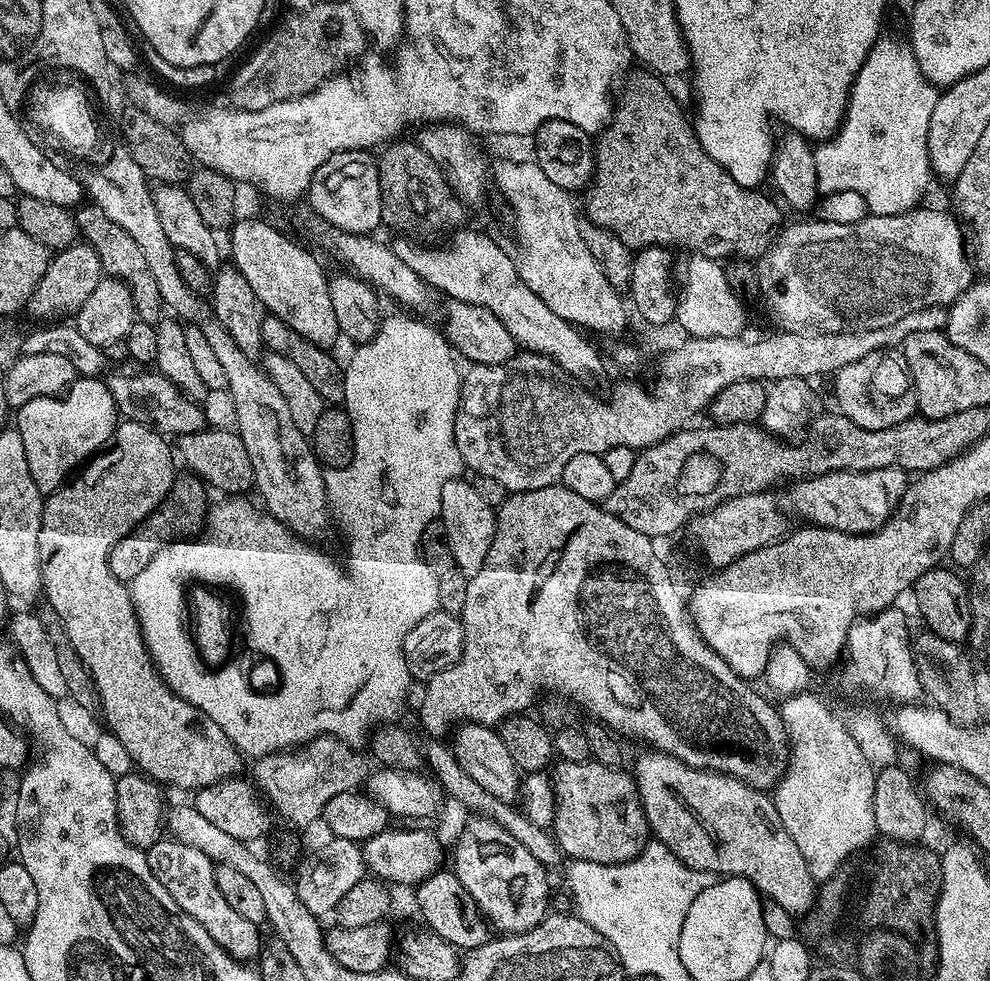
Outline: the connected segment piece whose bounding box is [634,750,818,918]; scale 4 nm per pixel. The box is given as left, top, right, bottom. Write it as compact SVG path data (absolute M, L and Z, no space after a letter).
M644 750L637 758L634 779L651 835L664 843L687 867L721 877L746 878L771 903L782 906L791 916L800 918L812 911L818 891L817 881L808 873L806 858L802 858L794 838L790 838L786 826L782 826L782 818L778 818L773 797L767 791L721 772L691 768L678 758L655 750Z

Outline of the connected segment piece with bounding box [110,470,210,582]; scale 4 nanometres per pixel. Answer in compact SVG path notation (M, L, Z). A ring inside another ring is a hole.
M183 470L175 473L173 484L167 487L168 493L164 501L156 509L149 511L145 515L143 522L137 526L126 538L122 538L110 552L110 570L114 578L121 582L130 582L138 578L150 561L154 559L154 554L162 550L162 546L172 543L175 539L186 538L197 535L207 521L207 511L210 507L207 487L196 473L190 470Z

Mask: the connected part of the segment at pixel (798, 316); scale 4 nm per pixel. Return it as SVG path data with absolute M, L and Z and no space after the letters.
M917 206L908 212L894 214L893 216L874 216L864 214L861 220L856 220L853 224L843 224L840 220L804 220L801 224L792 224L783 229L776 238L776 243L771 248L764 251L763 256L755 261L754 269L757 282L759 284L759 299L764 299L768 303L770 311L776 315L777 325L788 330L808 330L813 326L824 326L827 320L844 319L848 326L855 326L860 330L871 330L873 328L885 328L898 318L906 318L906 314L914 314L914 310L923 308L934 308L937 306L950 306L954 301L972 287L974 277L972 277L973 265L964 261L966 256L966 232L961 221L957 219L951 211L943 212L940 208L924 208Z

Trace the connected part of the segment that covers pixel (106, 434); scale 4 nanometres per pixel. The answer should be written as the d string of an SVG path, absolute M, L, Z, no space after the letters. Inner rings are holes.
M78 378L67 392L58 396L43 396L26 402L14 416L18 442L26 452L27 465L34 483L43 494L52 492L70 473L79 468L94 450L105 447L116 428L116 400L100 378Z

